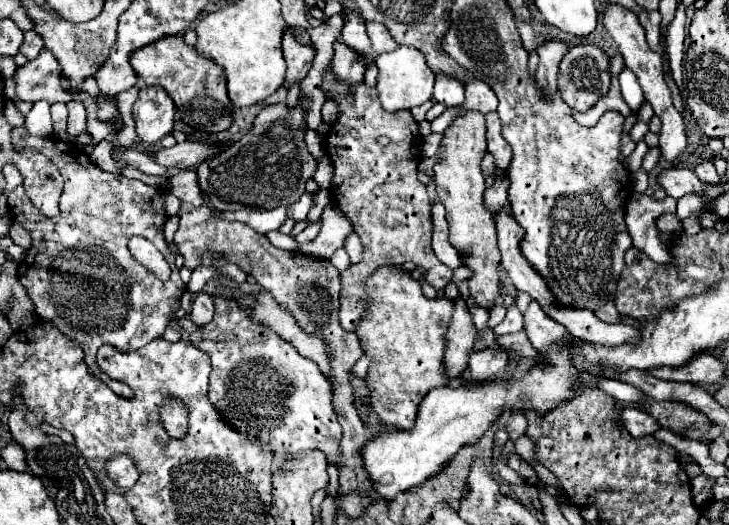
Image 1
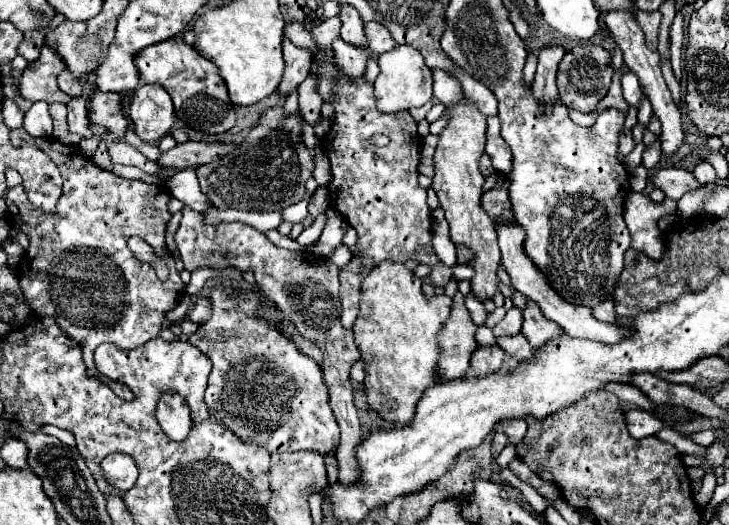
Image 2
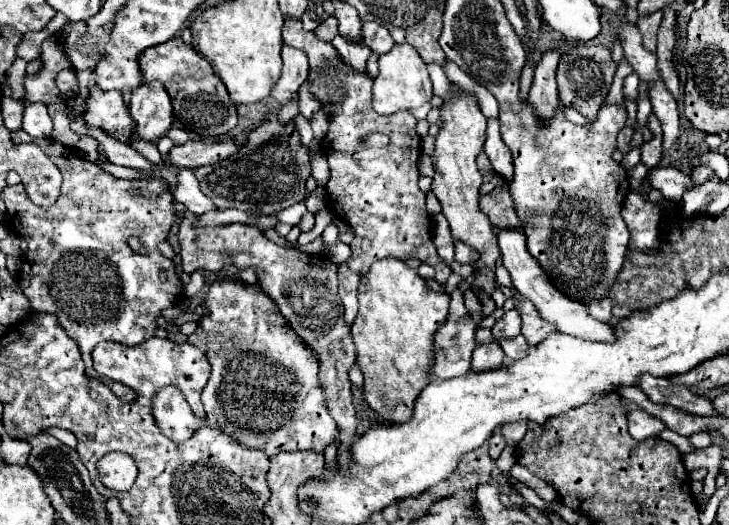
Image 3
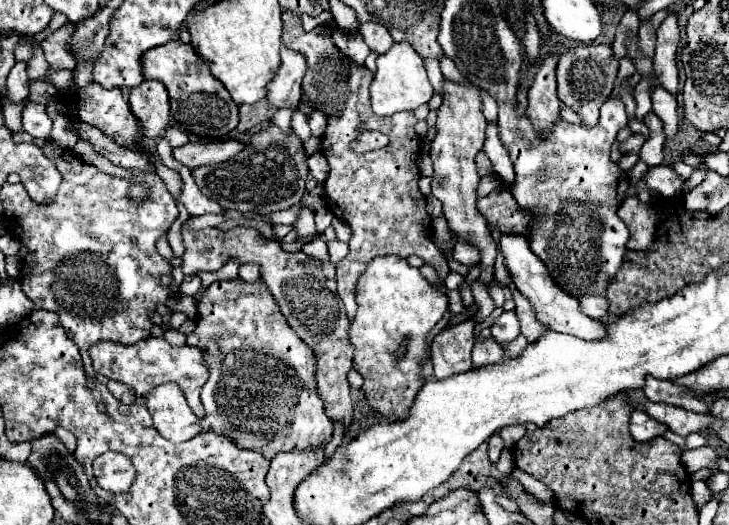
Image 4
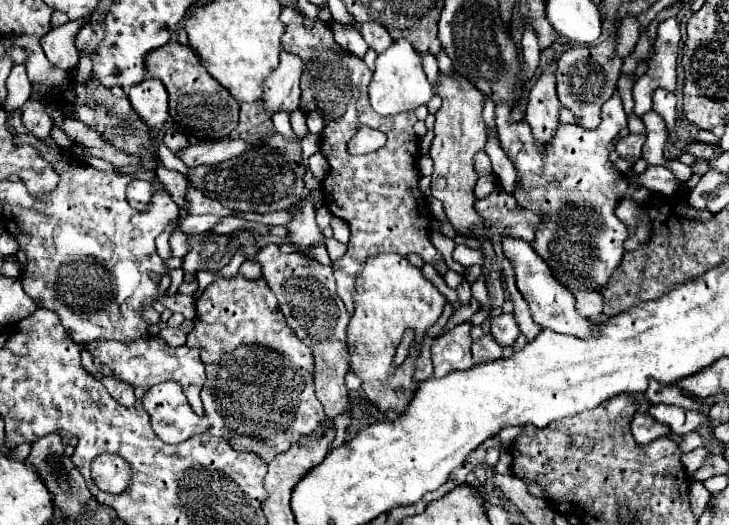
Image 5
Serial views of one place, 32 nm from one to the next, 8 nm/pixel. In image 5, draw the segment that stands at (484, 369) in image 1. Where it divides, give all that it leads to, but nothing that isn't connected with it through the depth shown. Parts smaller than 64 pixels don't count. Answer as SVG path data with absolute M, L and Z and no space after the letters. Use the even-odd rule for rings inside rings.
M492 334L482 336L472 344L472 358L474 358L474 364L500 360L502 358L502 346L494 342Z

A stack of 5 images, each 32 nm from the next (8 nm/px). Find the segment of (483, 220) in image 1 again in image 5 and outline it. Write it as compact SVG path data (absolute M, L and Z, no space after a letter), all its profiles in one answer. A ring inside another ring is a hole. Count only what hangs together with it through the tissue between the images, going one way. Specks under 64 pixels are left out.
M440 76L440 86L436 94L442 98L442 106L436 112L436 138L430 146L430 158L434 160L434 174L432 174L432 196L442 200L444 214L456 232L474 232L476 240L480 242L480 250L484 254L482 276L488 280L492 272L492 258L494 258L494 244L484 236L484 222L474 208L476 196L474 188L478 182L478 174L474 170L474 154L480 152L486 144L486 124L482 120L482 104L484 96L476 90L466 78L450 78Z

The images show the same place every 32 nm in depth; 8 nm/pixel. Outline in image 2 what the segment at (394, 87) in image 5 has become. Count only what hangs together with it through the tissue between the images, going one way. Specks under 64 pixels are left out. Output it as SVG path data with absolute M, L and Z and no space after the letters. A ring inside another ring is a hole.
M406 44L396 46L392 52L380 54L378 66L380 66L380 74L374 82L378 110L384 110L388 114L400 112L400 110L410 110L410 108L426 104L432 98L432 72L426 66L422 54L418 50L414 50L412 46L406 46Z

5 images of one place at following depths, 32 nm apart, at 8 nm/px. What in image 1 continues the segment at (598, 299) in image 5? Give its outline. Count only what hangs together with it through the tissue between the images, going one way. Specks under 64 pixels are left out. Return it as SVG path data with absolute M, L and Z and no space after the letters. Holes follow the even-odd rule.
M608 302L608 304L604 304L600 310L596 310L594 312L602 322L606 322L606 324L618 324L618 322L622 322L622 316L618 314L618 310L616 310L616 306L612 304L612 302Z

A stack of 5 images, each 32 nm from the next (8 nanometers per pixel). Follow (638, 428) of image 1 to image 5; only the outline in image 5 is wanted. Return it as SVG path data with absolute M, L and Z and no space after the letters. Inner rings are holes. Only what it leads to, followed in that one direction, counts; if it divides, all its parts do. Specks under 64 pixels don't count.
M636 412L634 414L634 418L632 418L632 436L634 436L634 440L638 442L638 444L648 444L648 442L652 442L652 440L656 440L656 438L660 438L660 436L666 436L666 434L670 434L670 428L666 426L666 424L660 424L660 422L656 422L650 414L640 414L640 412Z

